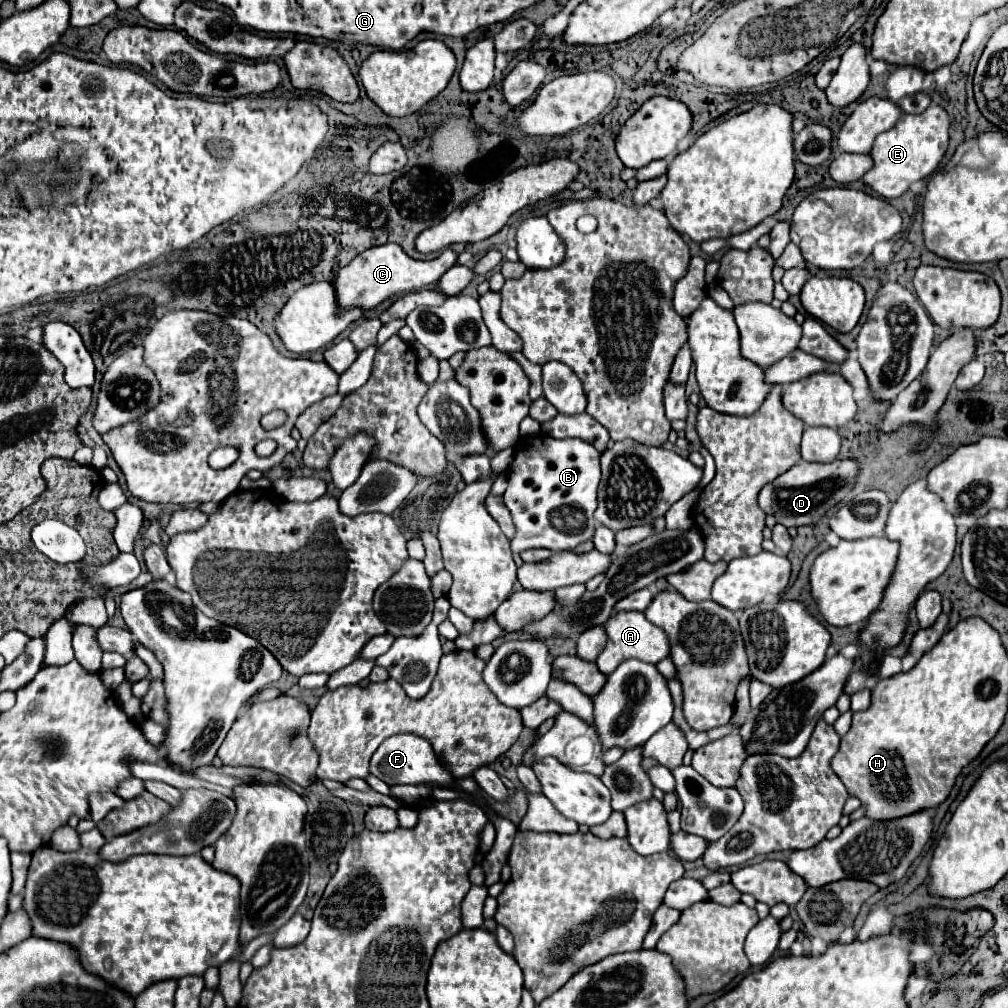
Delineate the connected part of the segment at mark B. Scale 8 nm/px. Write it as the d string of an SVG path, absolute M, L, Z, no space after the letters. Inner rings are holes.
M539 434L533 438L537 438L537 446L528 443L520 445L516 450L509 470L509 486L503 494L505 506L509 508L513 522L517 526L517 534L511 540L511 552L521 554L527 548L549 548L553 552L573 550L579 542L589 540L595 530L593 512L598 506L601 454L595 450L595 446L579 438L557 440L547 434ZM561 506L579 508L585 514L585 518L589 518L589 524L571 534L553 528L549 514Z

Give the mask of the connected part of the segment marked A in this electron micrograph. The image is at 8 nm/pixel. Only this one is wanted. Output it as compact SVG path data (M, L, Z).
M617 612L613 618L605 622L605 630L609 636L607 646L595 660L597 668L603 674L611 674L611 670L615 670L615 666L619 666L619 662L627 658L639 658L641 662L657 664L671 654L671 644L667 642L667 634L663 634L663 630L659 630L655 624L647 622L643 612Z

